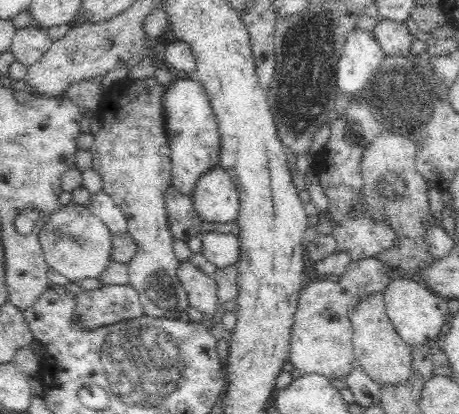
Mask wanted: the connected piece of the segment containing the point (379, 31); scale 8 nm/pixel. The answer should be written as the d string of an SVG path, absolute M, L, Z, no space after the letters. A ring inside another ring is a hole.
M379 18L372 33L386 55L410 58L415 40L404 22Z

